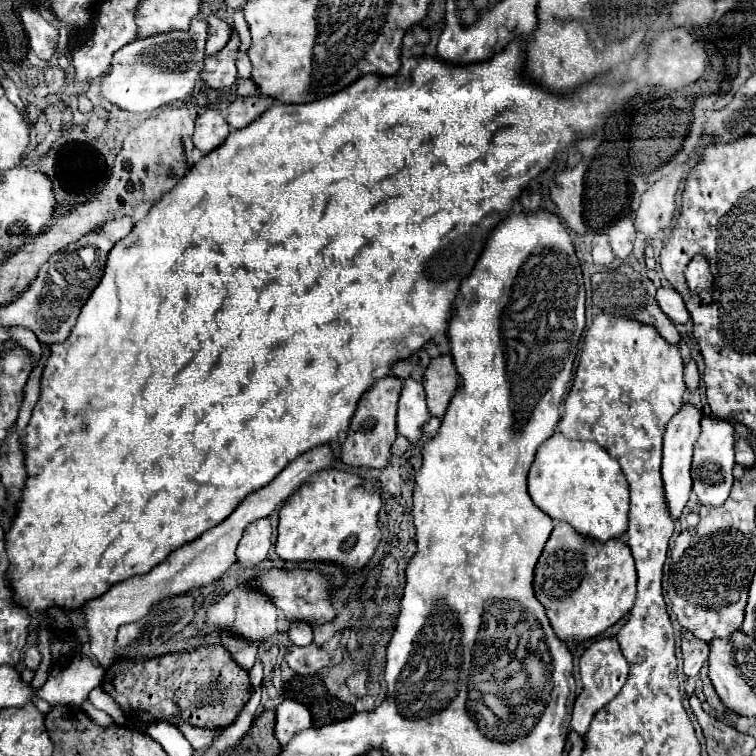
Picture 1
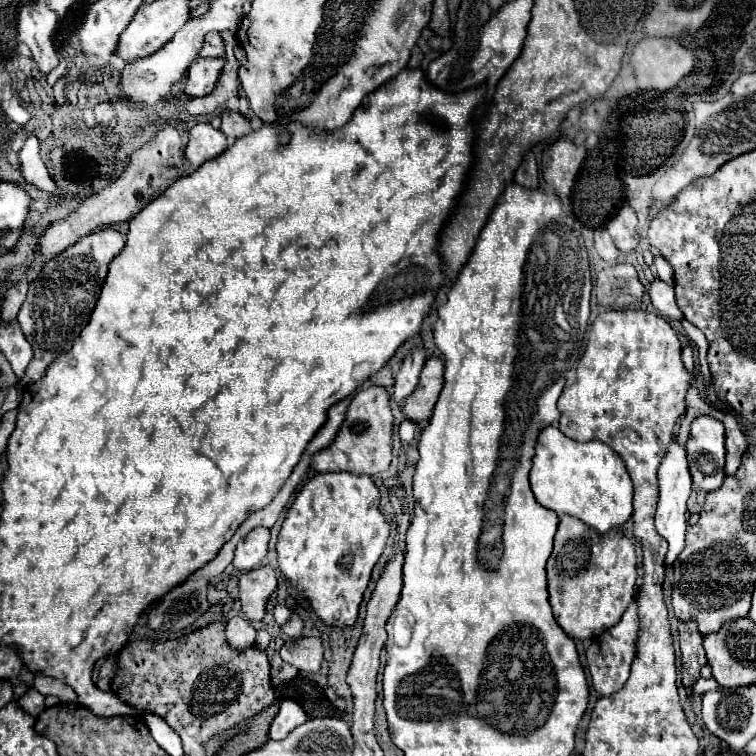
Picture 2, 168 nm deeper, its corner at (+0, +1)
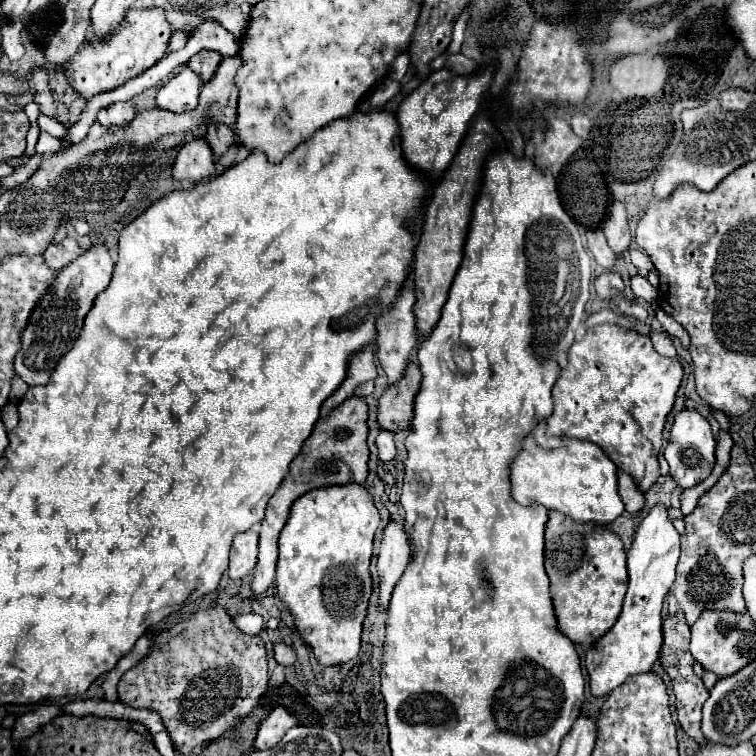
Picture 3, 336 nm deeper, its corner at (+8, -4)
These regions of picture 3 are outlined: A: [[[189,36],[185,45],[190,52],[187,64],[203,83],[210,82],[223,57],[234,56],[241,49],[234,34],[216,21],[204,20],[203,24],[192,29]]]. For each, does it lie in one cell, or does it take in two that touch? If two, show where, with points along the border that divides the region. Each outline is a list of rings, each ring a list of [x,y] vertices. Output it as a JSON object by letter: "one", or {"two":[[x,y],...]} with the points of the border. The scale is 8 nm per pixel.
{"A":{"two":[[189,57],[194,52],[205,48],[217,51],[222,57]]}}

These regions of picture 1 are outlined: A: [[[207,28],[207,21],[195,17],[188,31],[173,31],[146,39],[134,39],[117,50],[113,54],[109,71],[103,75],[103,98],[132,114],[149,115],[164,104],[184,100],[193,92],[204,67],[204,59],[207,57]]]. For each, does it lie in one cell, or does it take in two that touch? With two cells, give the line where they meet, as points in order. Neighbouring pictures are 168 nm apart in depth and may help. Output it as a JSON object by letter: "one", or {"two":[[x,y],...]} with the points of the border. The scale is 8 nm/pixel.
{"A":"one"}

